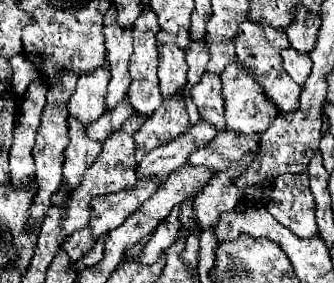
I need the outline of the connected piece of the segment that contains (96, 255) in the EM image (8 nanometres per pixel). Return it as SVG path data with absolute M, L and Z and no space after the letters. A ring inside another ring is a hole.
M101 237L101 239L95 243L95 247L91 249L91 253L85 257L85 261L83 261L83 267L95 265L97 261L101 261L101 259L103 259L103 243L105 243L105 237Z

